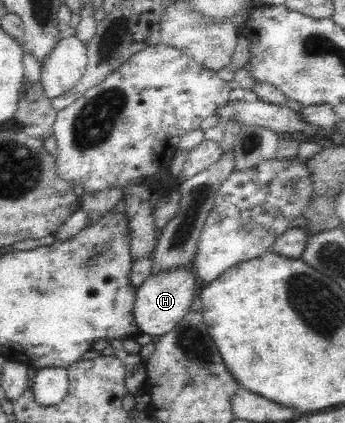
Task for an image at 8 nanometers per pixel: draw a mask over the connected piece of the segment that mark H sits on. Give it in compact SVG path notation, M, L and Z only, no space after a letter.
M192 264L151 274L136 289L133 317L137 330L148 336L164 336L174 330L181 318L190 311L192 298L200 291L200 284L193 273Z

